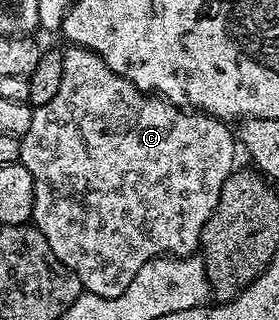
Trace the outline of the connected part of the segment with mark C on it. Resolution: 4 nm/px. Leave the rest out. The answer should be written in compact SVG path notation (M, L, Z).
M72 45L63 51L63 82L59 84L59 93L47 101L47 105L33 108L31 129L20 136L21 158L19 162L25 166L33 178L33 217L32 222L41 230L43 237L47 237L47 245L51 245L51 253L67 265L79 277L82 288L88 294L98 295L104 299L119 297L131 285L135 273L143 269L153 259L162 257L180 257L194 254L198 250L203 233L203 225L213 216L217 202L223 189L223 181L235 170L233 158L239 155L239 147L235 142L235 135L229 132L230 124L212 115L194 113L182 109L152 93L140 91L131 81L119 77L119 73L112 71L103 60L93 51Z

